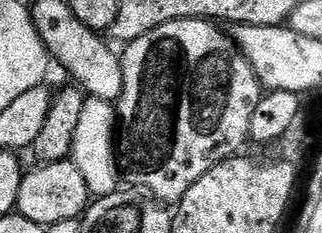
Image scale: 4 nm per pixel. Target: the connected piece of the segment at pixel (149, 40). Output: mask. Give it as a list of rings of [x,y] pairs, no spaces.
[[[173,20],[164,22],[164,26],[156,26],[156,30],[148,30],[140,38],[129,41],[125,45],[126,53],[121,53],[122,73],[124,74],[124,90],[122,96],[116,101],[118,108],[118,120],[116,116],[116,159],[120,165],[121,171],[130,176],[138,176],[138,180],[147,188],[149,195],[155,201],[161,202],[166,206],[177,205],[179,200],[188,194],[192,182],[196,182],[212,166],[219,164],[221,160],[229,160],[230,157],[239,155],[242,148],[250,140],[250,127],[252,126],[252,114],[256,106],[262,100],[264,89],[259,84],[252,66],[244,58],[244,54],[238,45],[234,43],[231,33],[221,32],[219,25],[213,20]]]

